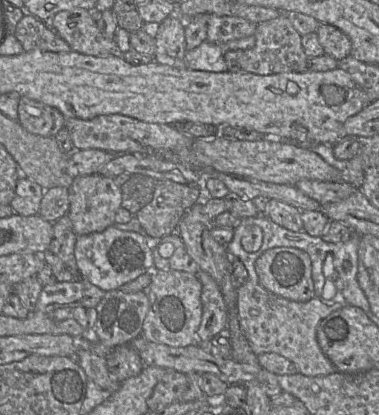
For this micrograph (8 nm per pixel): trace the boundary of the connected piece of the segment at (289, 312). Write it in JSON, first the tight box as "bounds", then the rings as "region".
{"bounds":[236,281,349,377],"region":[[[251,281],[236,288],[237,316],[241,330],[254,354],[279,354],[293,362],[299,373],[309,377],[337,372],[318,344],[317,327],[323,319],[345,306],[349,305],[343,301],[329,306],[315,297],[307,302],[290,301]]]}

